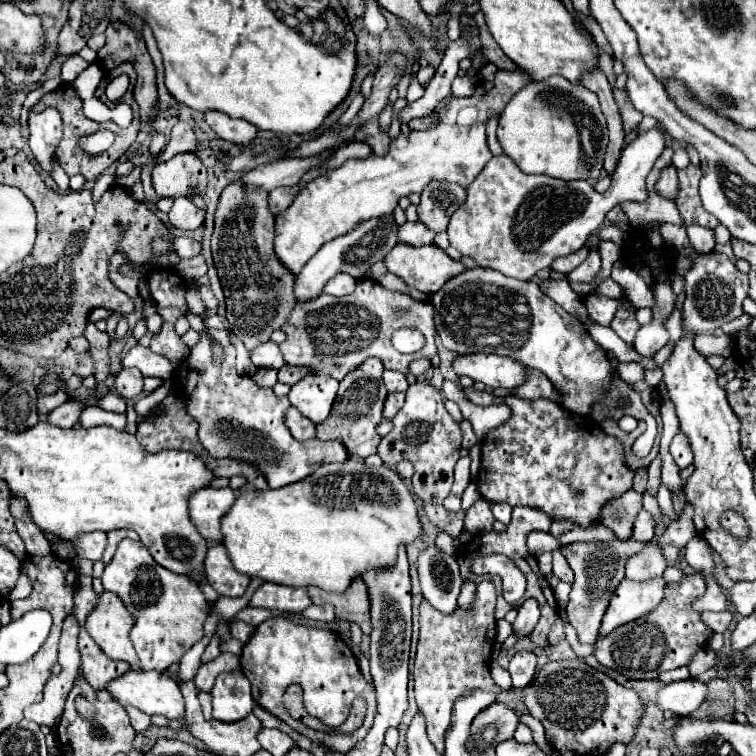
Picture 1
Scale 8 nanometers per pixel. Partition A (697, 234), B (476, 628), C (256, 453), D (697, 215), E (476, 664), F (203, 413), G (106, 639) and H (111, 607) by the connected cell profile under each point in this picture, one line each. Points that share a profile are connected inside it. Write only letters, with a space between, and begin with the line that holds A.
A
B E
C F
D
G H

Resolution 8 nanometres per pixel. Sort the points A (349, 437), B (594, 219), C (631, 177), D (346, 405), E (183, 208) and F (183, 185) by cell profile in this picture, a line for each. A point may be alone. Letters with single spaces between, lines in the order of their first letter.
A D
B C
E
F

